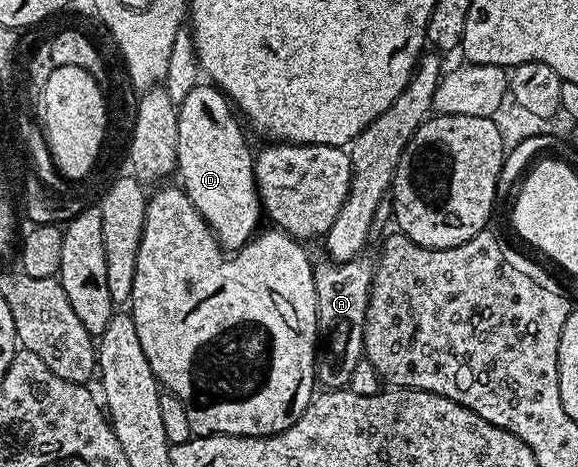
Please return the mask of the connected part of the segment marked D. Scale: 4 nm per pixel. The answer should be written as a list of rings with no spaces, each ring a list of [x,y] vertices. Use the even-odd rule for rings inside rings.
[[[210,83],[197,84],[185,95],[177,110],[176,173],[182,176],[181,188],[185,189],[196,211],[200,211],[223,250],[242,249],[259,232],[258,220],[263,220],[264,210],[254,178],[254,153],[238,126],[239,118],[232,112],[226,94]]]

